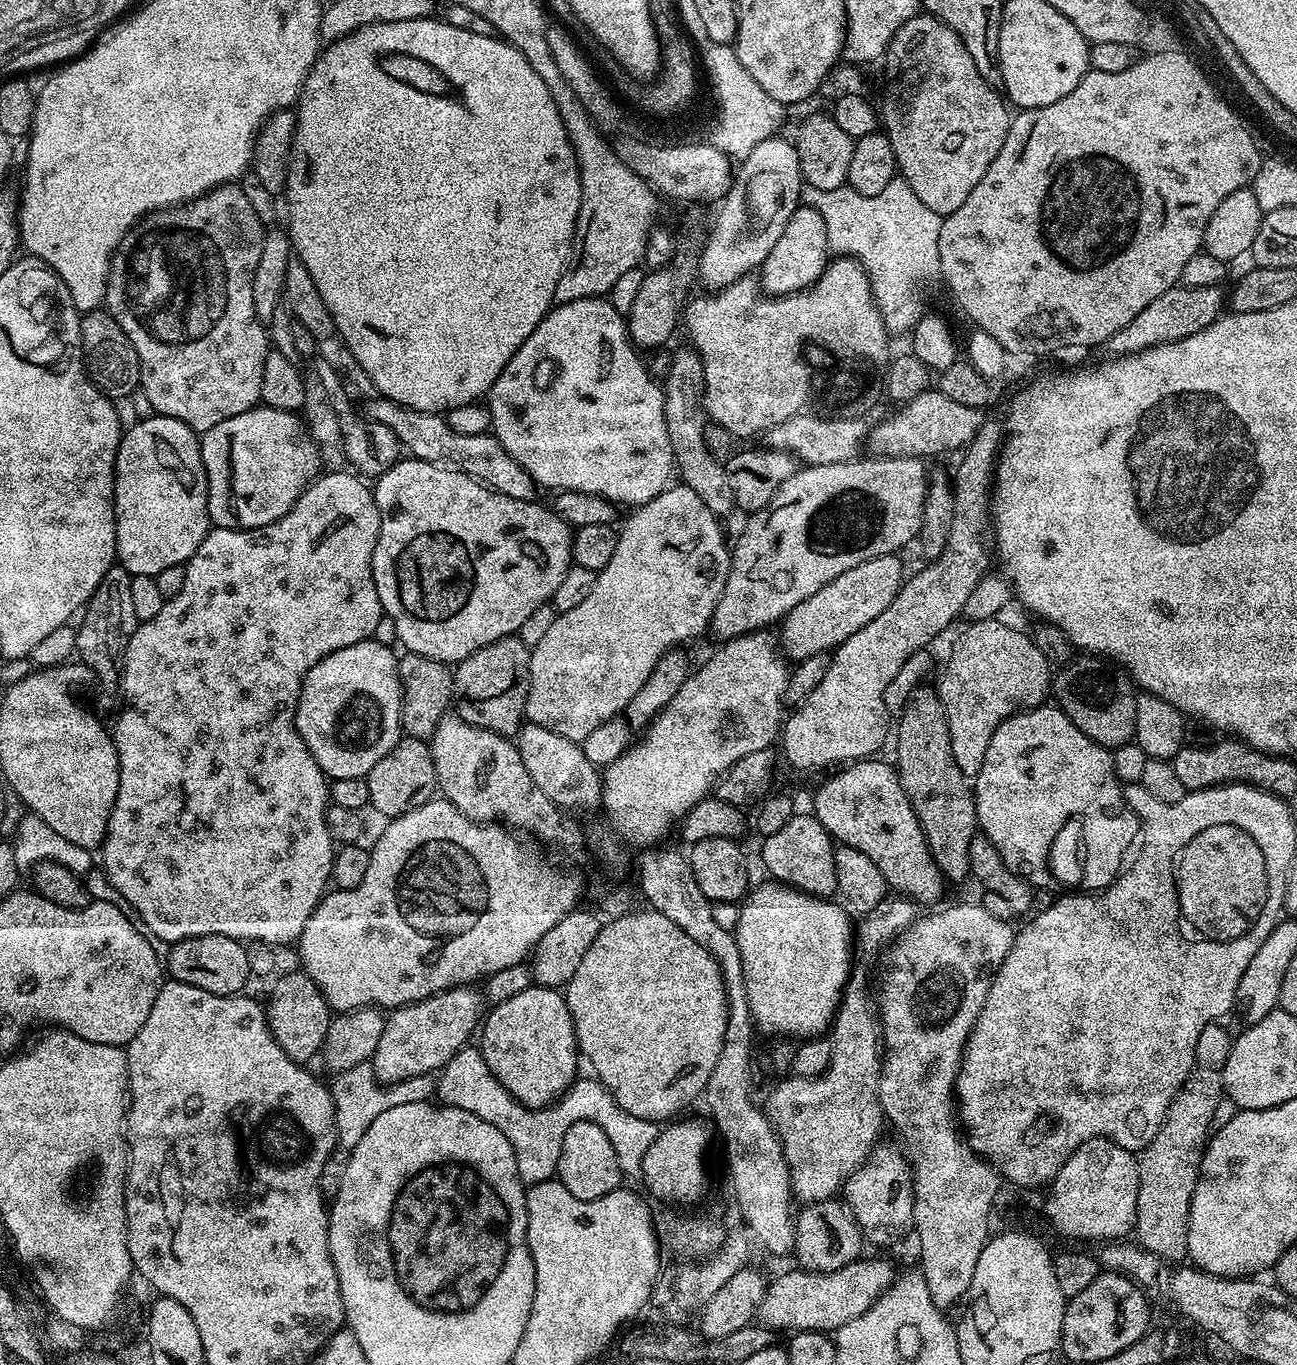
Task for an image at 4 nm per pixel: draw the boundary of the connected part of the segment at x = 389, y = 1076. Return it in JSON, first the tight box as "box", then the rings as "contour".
{"box":[370,986,482,1086],"contour":[[[472,986],[447,988],[437,996],[403,1005],[385,1019],[378,1050],[370,1061],[381,1084],[387,1086],[411,1076],[439,1073],[450,1058],[471,1041],[468,1039],[472,1031],[474,1036],[482,1020],[482,996],[474,989]]]}

